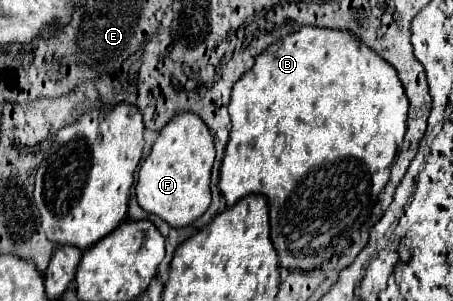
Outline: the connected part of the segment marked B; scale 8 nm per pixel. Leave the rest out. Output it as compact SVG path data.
M302 26L298 32L284 36L282 40L274 42L266 52L262 52L256 58L256 64L252 70L248 70L238 84L232 88L232 100L230 100L230 118L232 118L232 130L226 144L226 154L220 166L220 192L226 198L228 206L234 206L240 198L246 194L262 194L268 200L270 208L270 240L278 252L278 260L282 268L300 268L300 270L312 270L322 266L326 260L336 256L342 248L350 246L356 234L360 232L362 224L370 216L374 204L378 202L378 194L384 190L390 166L394 162L396 150L402 146L404 134L406 134L406 112L408 112L408 98L404 94L404 86L394 70L392 64L386 64L382 56L378 56L374 50L366 48L362 40L354 38L354 34L344 30L328 30L318 26Z

